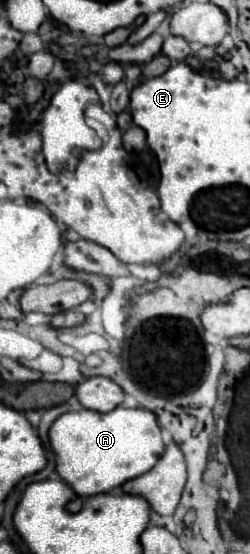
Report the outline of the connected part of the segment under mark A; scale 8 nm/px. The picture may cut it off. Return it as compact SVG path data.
M116 407L110 413L98 413L90 409L68 411L60 415L50 427L50 443L56 453L58 475L72 485L76 501L68 509L80 509L80 501L92 493L112 491L124 481L140 477L156 465L164 453L164 441L160 435L158 419L144 407L126 409Z

